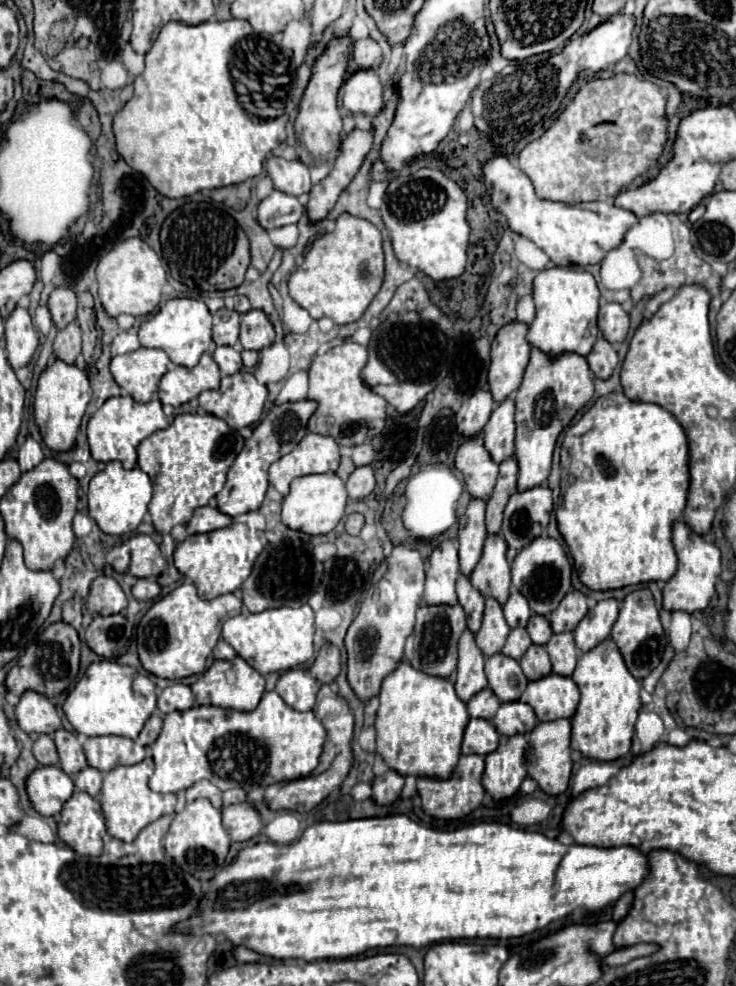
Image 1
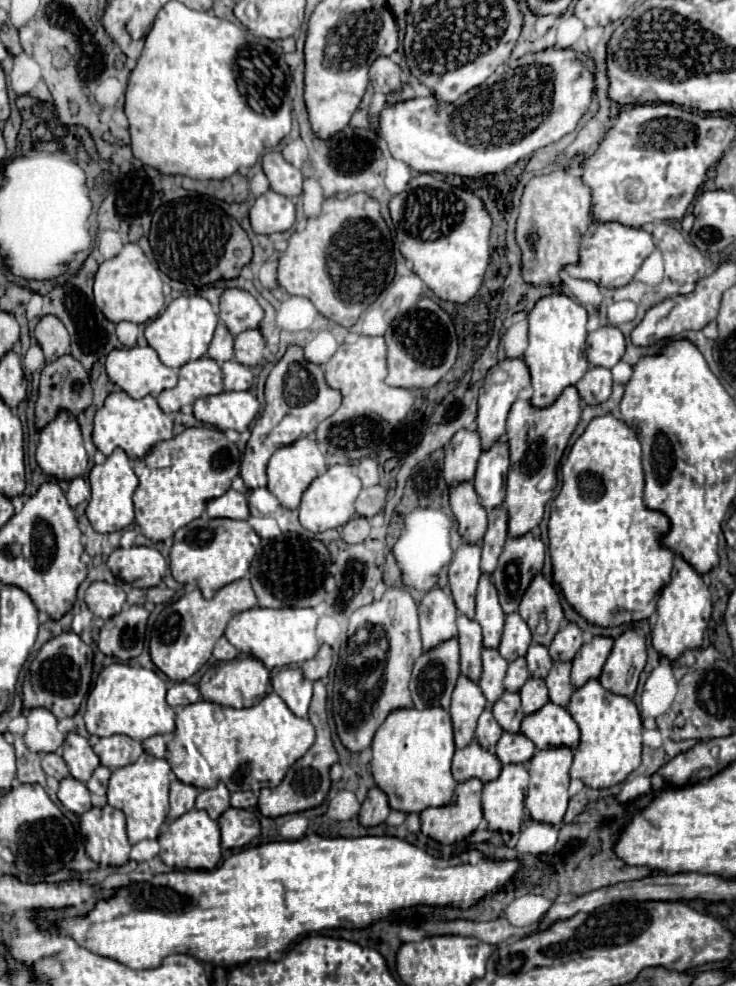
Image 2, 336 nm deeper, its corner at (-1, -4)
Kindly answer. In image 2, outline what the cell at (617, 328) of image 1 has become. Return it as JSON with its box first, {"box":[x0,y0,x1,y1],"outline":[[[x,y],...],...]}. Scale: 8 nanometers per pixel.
{"box":[586,326,626,368],"outline":[[[604,326],[588,334],[586,356],[592,366],[612,368],[624,356],[624,348],[626,348],[626,342],[622,332],[614,326]]]}

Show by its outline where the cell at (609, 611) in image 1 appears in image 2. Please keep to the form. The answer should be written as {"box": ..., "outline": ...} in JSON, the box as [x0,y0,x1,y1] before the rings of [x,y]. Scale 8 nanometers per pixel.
{"box":[572,636,612,688],"outline":[[[596,636],[590,644],[584,644],[578,650],[578,656],[572,660],[572,684],[574,688],[584,686],[588,680],[598,678],[602,672],[602,666],[610,654],[612,638]]]}

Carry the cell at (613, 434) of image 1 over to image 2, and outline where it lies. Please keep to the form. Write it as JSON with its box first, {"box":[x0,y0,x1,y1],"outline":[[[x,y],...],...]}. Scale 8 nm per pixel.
{"box":[548,414,674,628],"outline":[[[612,414],[594,418],[562,464],[562,490],[550,504],[548,550],[552,558],[552,578],[566,602],[588,624],[602,628],[650,618],[656,612],[656,600],[662,588],[670,582],[674,554],[660,542],[670,522],[664,514],[648,510],[642,502],[644,472],[640,456],[640,442],[632,428]]]}

